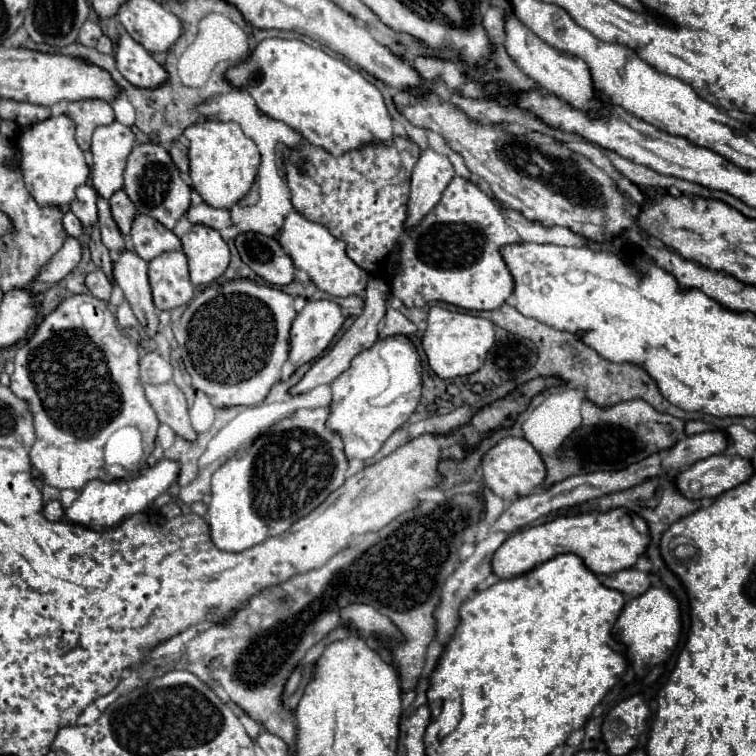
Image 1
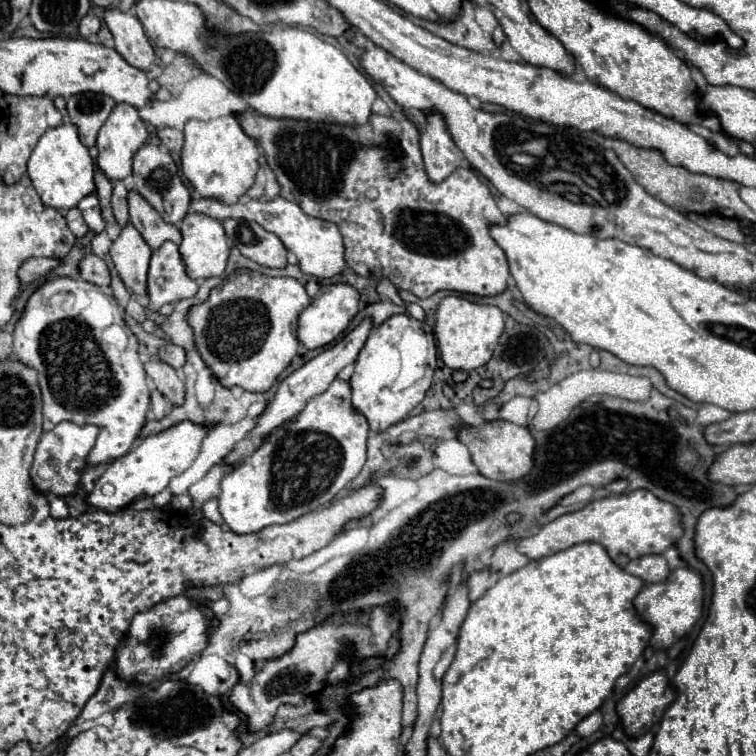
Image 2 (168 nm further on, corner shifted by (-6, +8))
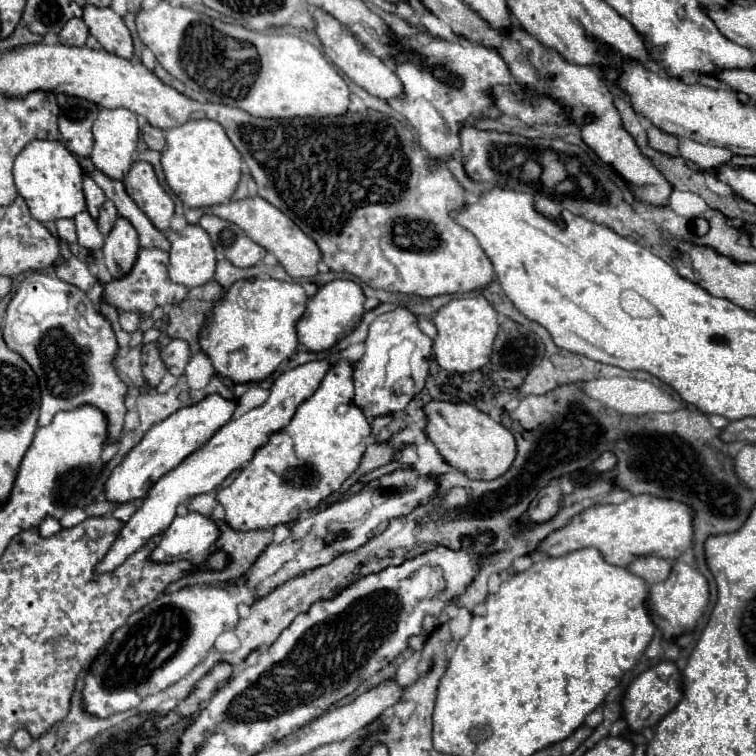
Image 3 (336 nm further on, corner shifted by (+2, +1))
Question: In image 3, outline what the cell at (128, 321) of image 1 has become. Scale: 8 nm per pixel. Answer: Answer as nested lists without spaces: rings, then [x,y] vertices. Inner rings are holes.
[[[120,312],[120,326],[122,326],[122,330],[134,332],[134,330],[138,330],[138,324],[140,324],[140,316],[138,314],[134,314],[134,312]]]

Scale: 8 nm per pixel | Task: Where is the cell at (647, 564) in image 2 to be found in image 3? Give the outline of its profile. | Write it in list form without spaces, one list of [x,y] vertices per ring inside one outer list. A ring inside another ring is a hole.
[[[640,556],[628,566],[628,570],[632,574],[644,578],[648,584],[658,584],[668,578],[672,566],[668,560],[658,558],[658,556]]]

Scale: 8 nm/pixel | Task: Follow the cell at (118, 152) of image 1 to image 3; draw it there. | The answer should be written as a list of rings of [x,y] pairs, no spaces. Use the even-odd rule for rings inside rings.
[[[102,108],[92,126],[92,132],[94,132],[94,152],[90,158],[92,158],[94,166],[110,178],[124,180],[124,176],[128,174],[128,170],[132,166],[132,154],[134,154],[136,142],[138,142],[136,114],[126,108],[116,108],[116,110]]]

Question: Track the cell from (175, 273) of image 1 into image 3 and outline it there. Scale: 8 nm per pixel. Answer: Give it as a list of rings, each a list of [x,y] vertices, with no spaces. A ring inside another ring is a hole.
[[[140,248],[136,262],[134,262],[132,270],[126,276],[112,278],[110,282],[102,284],[104,286],[102,300],[106,304],[114,306],[116,310],[140,314],[140,318],[150,318],[152,310],[156,306],[168,306],[168,304],[182,302],[186,298],[186,294],[188,294],[188,288],[180,286],[180,284],[174,284],[168,278],[166,266],[168,266],[168,252],[158,250],[158,248],[150,248],[150,250],[148,248]]]

